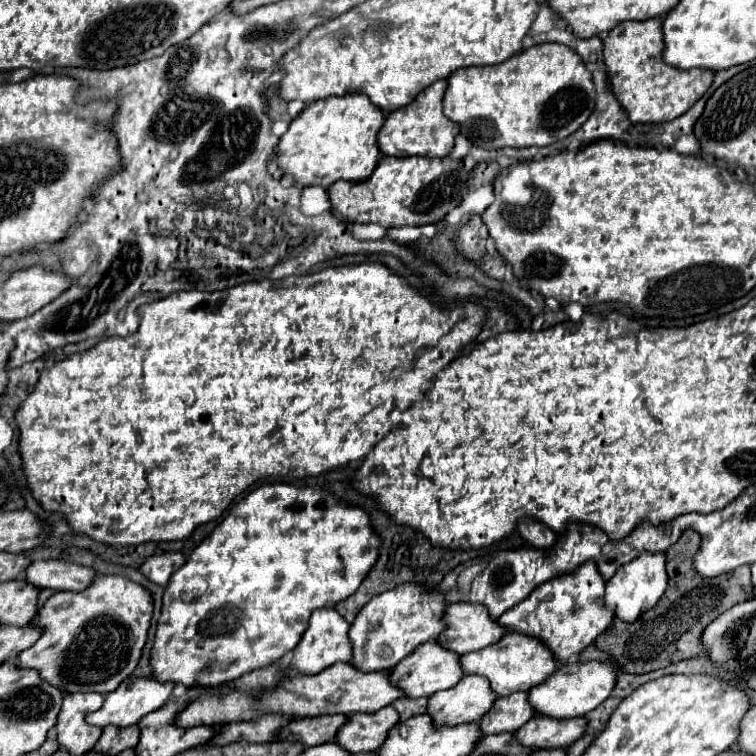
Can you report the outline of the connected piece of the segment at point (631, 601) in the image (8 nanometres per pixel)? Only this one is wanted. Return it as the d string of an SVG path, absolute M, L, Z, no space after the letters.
M643 553L637 557L637 561L631 561L629 565L621 565L617 573L607 581L605 591L605 603L615 605L615 617L621 621L635 621L639 615L649 611L659 597L667 589L667 571L665 571L665 555L663 553Z

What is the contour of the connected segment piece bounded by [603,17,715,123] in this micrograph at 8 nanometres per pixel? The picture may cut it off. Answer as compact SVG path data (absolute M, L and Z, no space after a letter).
M661 19L625 21L611 29L603 39L603 57L615 97L625 107L633 123L663 123L689 111L711 87L713 69L677 69L661 59L665 49Z

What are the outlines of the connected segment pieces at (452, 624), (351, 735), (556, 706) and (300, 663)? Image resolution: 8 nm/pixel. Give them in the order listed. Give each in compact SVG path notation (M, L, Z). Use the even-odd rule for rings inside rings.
M453 603L447 607L447 629L439 643L459 655L489 647L505 635L505 629L493 619L481 603Z
M393 707L379 709L377 713L355 713L339 729L335 741L351 753L377 751L395 723L399 723L399 713Z
M585 661L575 665L565 663L559 665L557 671L547 681L529 691L529 703L535 707L537 715L549 715L557 719L579 717L601 705L613 693L615 683L617 667L611 661Z
M323 607L323 609L313 611L307 631L303 633L303 639L299 641L299 645L293 651L291 669L295 673L303 673L303 675L317 675L319 671L327 669L333 663L351 661L353 649L351 649L351 641L349 641L347 633L349 633L349 623L333 607ZM295 667L305 667L305 669L295 669Z

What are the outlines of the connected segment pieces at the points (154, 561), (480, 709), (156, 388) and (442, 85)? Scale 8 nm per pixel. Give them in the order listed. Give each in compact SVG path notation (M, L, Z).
M169 551L169 553L161 553L161 555L153 555L149 557L143 565L141 571L147 579L151 579L153 583L165 587L169 577L185 563L185 555L177 553L177 551Z
M463 677L455 687L435 693L427 713L437 725L477 723L493 707L493 689L485 677Z
M361 263L327 267L313 275L285 277L279 281L261 279L241 283L225 291L177 291L161 301L147 303L139 309L141 325L129 337L109 337L93 349L75 353L51 369L43 371L33 393L17 411L21 429L21 455L25 475L33 497L47 511L63 513L77 533L85 533L95 541L109 545L135 545L145 541L177 541L189 537L199 525L219 519L225 509L245 489L265 479L301 479L319 475L327 469L365 459L369 451L401 421L401 413L429 391L437 373L453 361L459 351L469 345L483 329L485 309L471 301L449 311L435 307L427 297L381 263Z
M437 81L417 95L413 103L407 107L393 111L385 125L381 127L377 139L379 149L385 155L393 157L409 157L409 155L425 155L425 157L445 157L451 153L455 145L455 137L459 135L459 125L443 115L443 93L447 89L447 81Z

